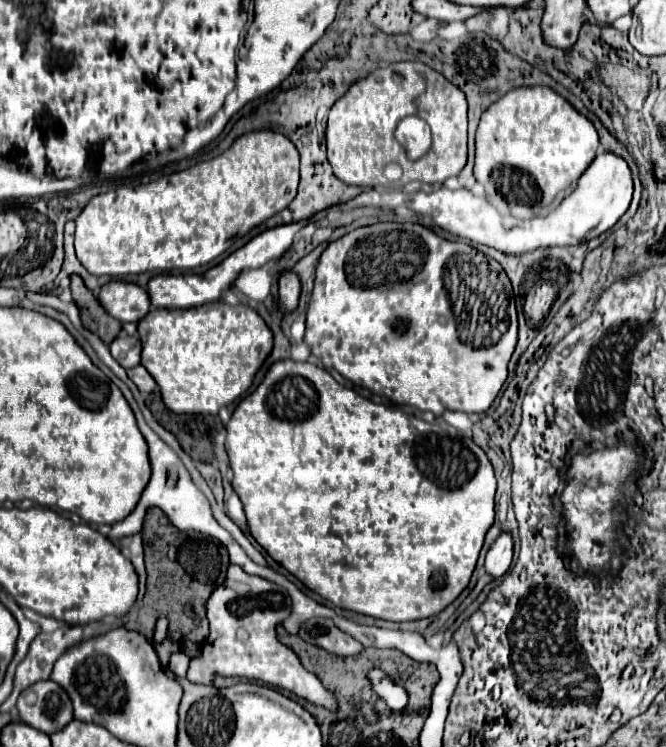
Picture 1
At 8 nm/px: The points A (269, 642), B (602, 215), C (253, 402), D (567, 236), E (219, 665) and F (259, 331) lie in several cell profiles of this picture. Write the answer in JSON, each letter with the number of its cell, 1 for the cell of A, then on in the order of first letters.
{"A":1,"B":2,"C":3,"D":2,"E":1,"F":4}

